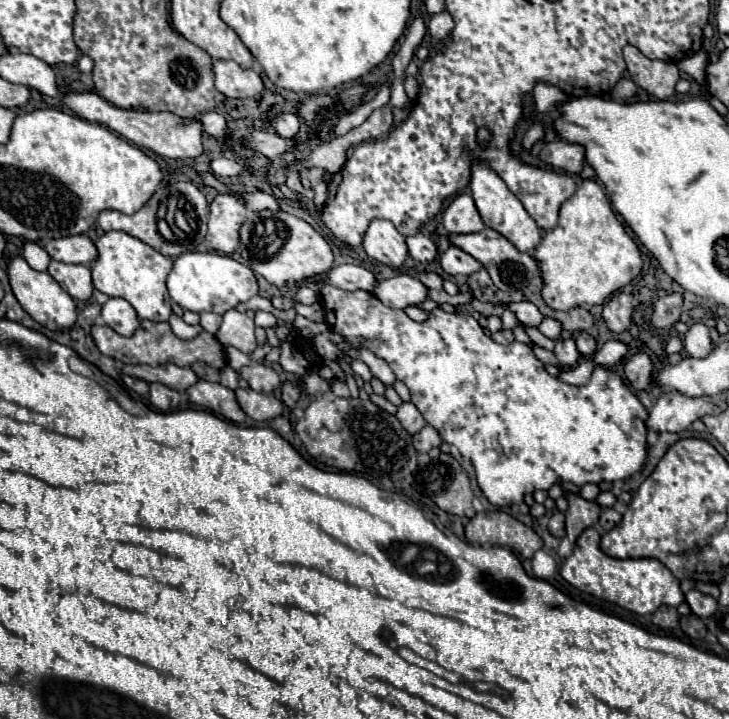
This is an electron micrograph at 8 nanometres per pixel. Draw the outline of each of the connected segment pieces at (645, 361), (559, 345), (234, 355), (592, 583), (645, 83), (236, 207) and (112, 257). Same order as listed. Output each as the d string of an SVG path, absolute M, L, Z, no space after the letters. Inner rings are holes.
M635 353L627 363L625 363L625 377L633 385L633 389L649 389L653 379L651 379L651 359L645 353Z
M557 339L553 353L557 355L557 359L559 359L559 363L563 367L575 367L579 363L579 359L581 359L573 339Z
M225 347L225 351L227 351L227 363L239 373L239 369L241 367L245 367L245 365L249 365L251 363L251 357L249 355L245 355L245 353L241 353L239 349L233 349L233 347Z
M589 527L585 529L575 545L575 551L571 557L567 557L561 565L561 577L571 583L573 587L595 595L599 599L611 601L621 605L627 611L647 615L655 613L661 605L679 607L685 597L679 587L679 579L673 577L673 573L657 559L613 559L607 557L599 549L599 533Z
M627 45L623 49L623 59L631 81L645 89L657 99L669 99L675 93L675 83L679 81L679 69L669 61L651 61L637 47Z
M217 195L211 203L211 215L207 223L207 247L223 255L233 255L239 247L239 227L245 221L243 199L235 195Z
M123 231L103 233L95 245L99 249L97 261L91 265L95 289L109 297L121 297L129 301L139 319L167 321L171 315L171 297L167 293L165 279L173 267L173 259L157 253L153 247Z

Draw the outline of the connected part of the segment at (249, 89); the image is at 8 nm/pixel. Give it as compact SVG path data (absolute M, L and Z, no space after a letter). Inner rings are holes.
M213 61L215 89L225 97L255 97L263 91L263 81L253 69L241 69L235 61Z

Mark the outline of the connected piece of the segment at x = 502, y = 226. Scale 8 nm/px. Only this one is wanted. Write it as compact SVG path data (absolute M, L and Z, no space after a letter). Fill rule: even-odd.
M473 161L469 187L471 187L471 195L473 195L473 201L475 201L477 209L479 209L479 215L483 219L483 223L487 227L495 229L497 233L501 233L503 237L507 237L519 251L533 253L535 247L541 241L541 231L539 231L537 223L525 211L525 207L521 205L521 201L507 189L507 185L501 181L501 177L489 167L489 163L485 163L485 161Z

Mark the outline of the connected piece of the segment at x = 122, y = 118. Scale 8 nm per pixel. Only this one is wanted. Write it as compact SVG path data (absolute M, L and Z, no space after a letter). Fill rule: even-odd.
M69 93L63 101L79 117L83 117L87 121L107 125L109 129L117 131L127 141L131 141L131 143L135 143L139 147L147 147L147 149L155 151L161 157L197 159L203 153L203 143L201 143L203 125L201 125L201 121L197 117L179 117L179 115L175 115L171 111L157 111L157 113L137 111L137 109L125 111L125 109L119 109L119 107L107 103L97 93Z

